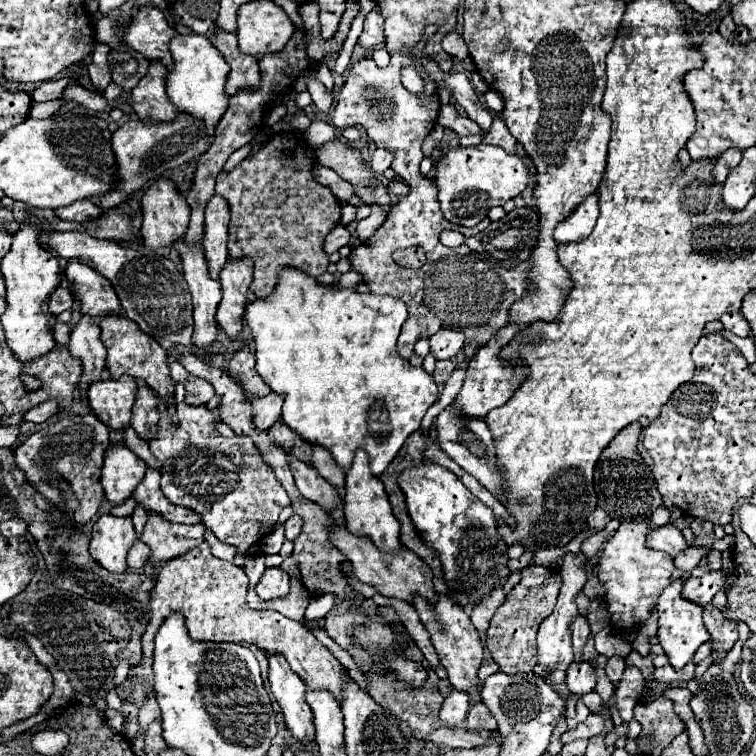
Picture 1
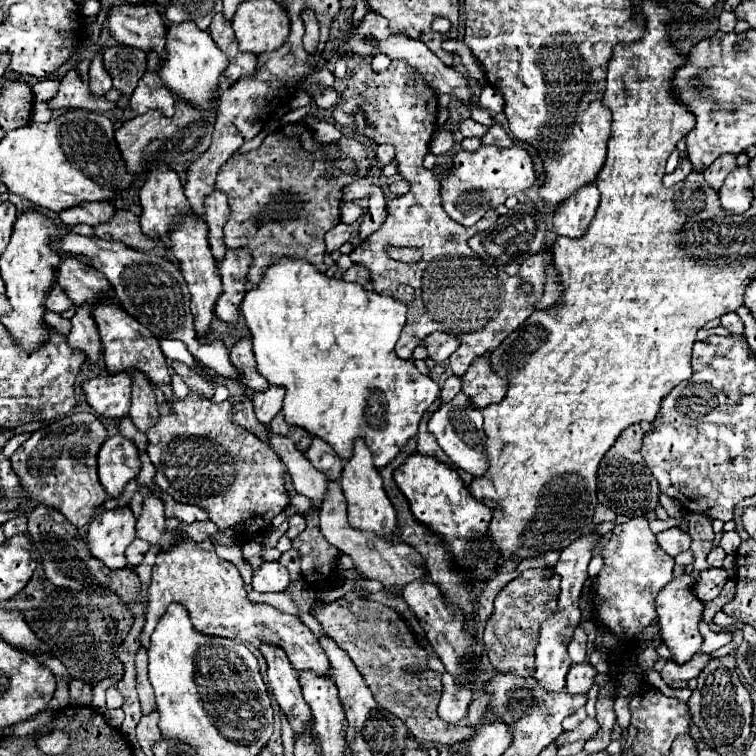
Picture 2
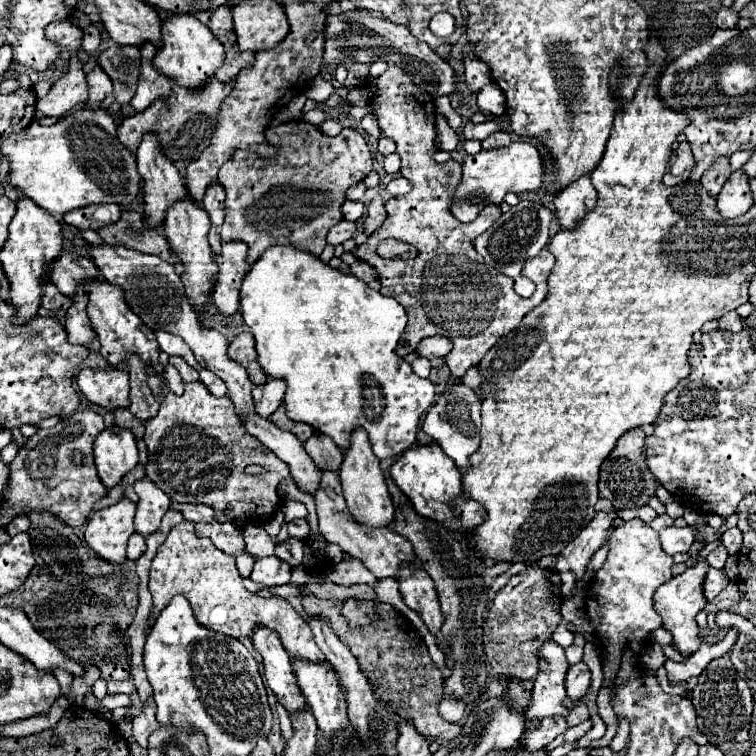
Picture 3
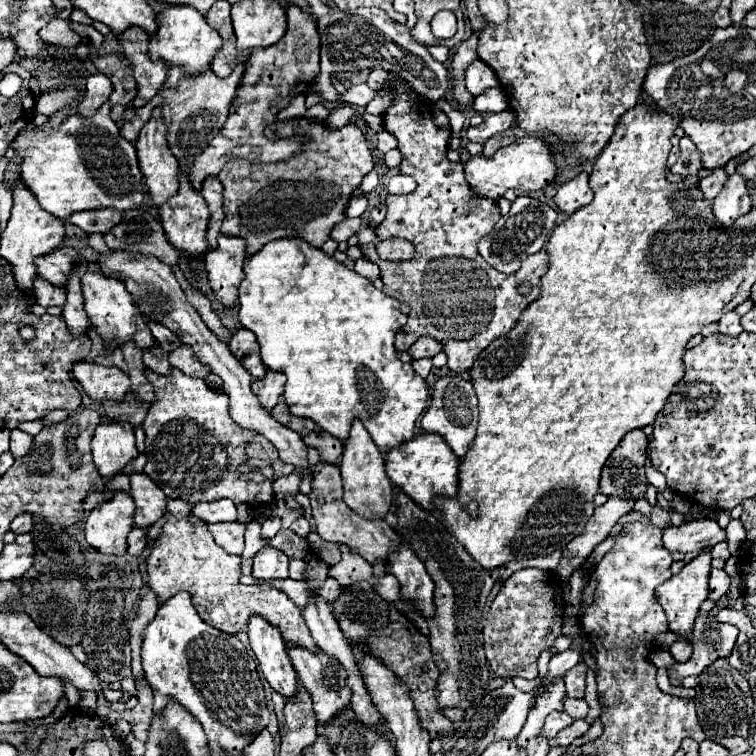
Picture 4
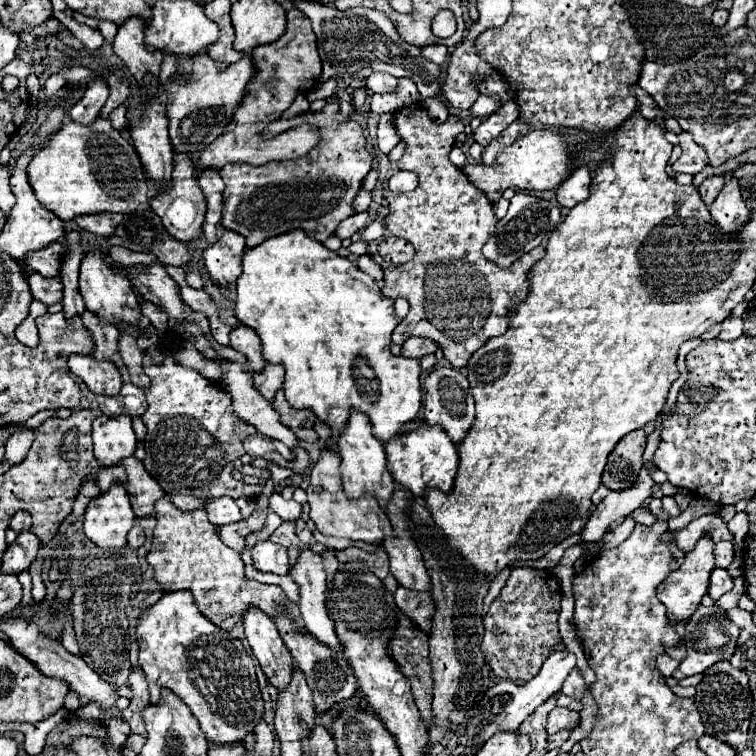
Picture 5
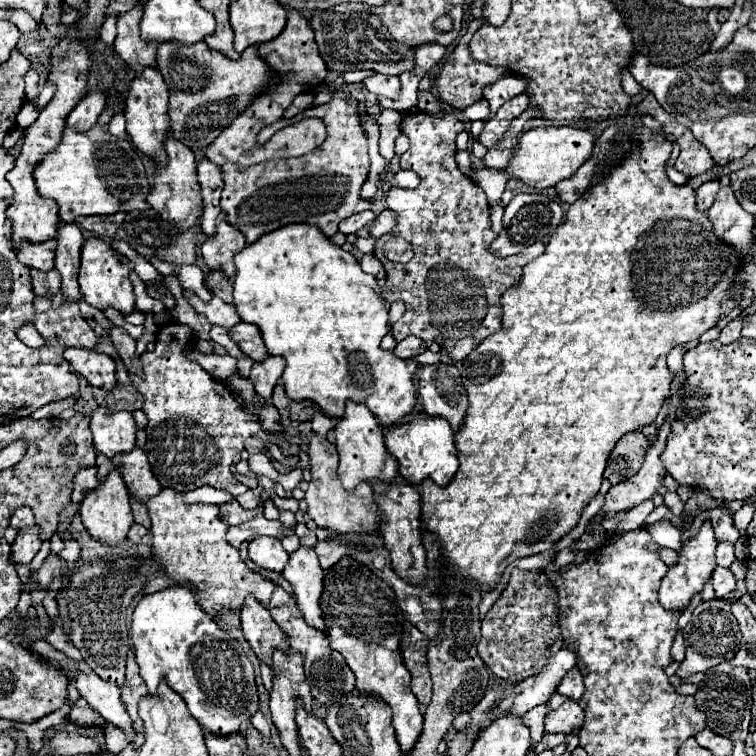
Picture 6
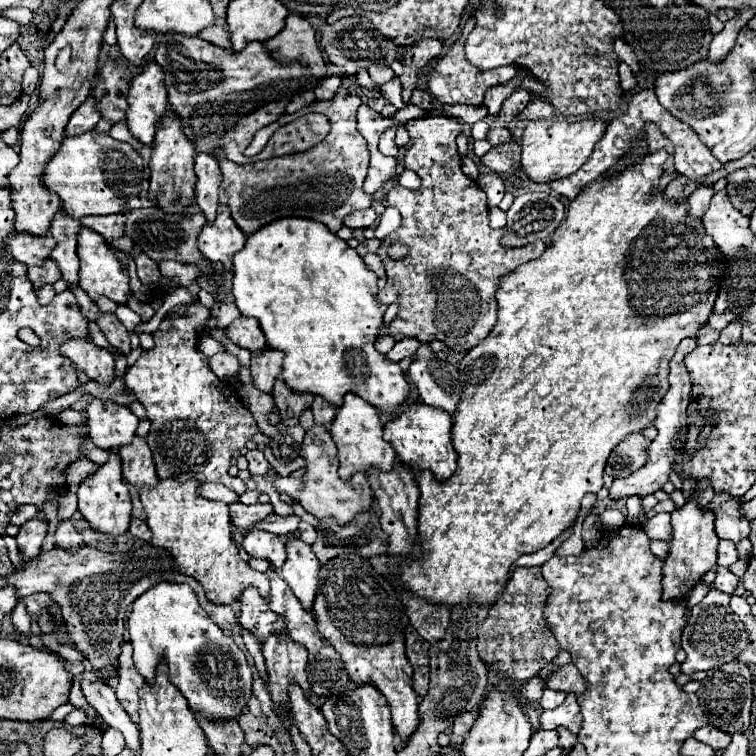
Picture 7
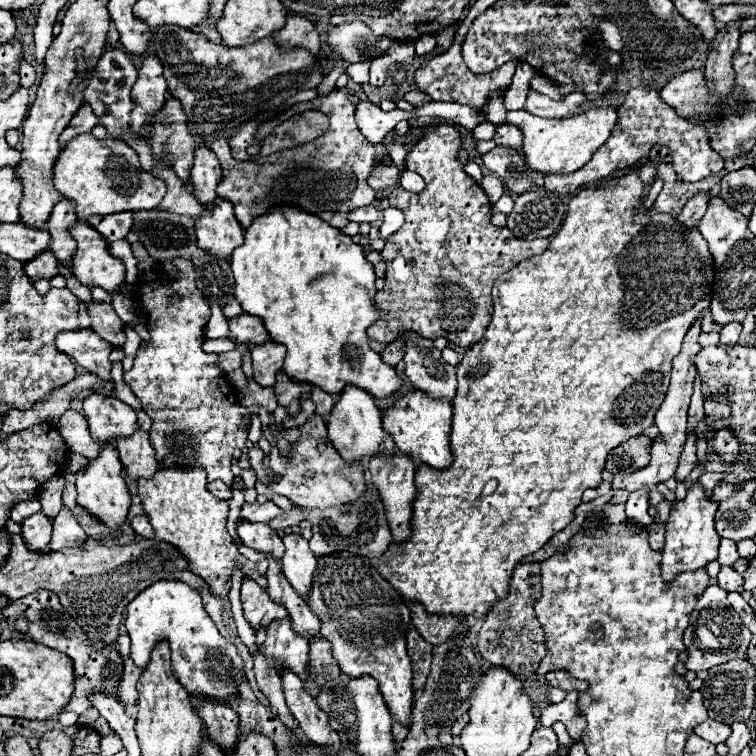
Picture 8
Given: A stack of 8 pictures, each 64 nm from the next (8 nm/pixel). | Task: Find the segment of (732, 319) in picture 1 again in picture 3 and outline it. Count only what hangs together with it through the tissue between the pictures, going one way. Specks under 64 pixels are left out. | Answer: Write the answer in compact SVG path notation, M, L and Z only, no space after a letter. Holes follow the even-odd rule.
M732 310L732 312L728 312L728 314L724 314L720 320L718 320L718 328L720 330L728 330L728 332L742 332L744 330L744 322L742 322L742 318Z

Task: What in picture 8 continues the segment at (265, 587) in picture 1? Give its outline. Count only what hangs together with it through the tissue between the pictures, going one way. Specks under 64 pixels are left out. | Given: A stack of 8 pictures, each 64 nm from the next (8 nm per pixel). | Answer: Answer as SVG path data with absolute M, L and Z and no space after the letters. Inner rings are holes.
M240 522L238 524L238 536L242 540L244 546L256 550L256 552L264 552L274 556L278 562L284 556L284 544L282 538L266 524L248 524L248 522Z

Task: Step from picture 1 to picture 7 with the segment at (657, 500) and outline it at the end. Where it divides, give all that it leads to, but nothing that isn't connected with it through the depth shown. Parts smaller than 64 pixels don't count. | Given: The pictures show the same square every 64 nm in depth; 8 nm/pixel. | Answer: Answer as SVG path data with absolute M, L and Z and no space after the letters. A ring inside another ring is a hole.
M640 432L628 434L612 450L612 456L608 458L608 464L606 464L606 474L612 478L626 478L632 472L636 472L646 464L648 446L650 446L650 440L644 434Z

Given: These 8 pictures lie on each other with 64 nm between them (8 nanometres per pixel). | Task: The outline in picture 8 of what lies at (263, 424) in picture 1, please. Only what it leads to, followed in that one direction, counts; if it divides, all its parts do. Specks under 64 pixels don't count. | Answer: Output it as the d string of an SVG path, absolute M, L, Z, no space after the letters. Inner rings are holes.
M266 342L252 348L254 380L260 386L274 386L274 376L282 370L286 348L276 342Z

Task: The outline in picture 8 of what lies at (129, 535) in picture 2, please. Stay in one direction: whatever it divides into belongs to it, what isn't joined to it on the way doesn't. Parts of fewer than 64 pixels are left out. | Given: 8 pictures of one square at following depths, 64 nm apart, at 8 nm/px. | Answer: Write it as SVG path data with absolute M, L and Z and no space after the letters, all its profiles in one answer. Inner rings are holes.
M112 444L102 446L100 456L92 460L86 470L76 474L76 490L78 490L78 506L82 506L88 514L98 518L108 528L120 528L126 522L132 502L130 502L130 492L126 488L118 452Z

